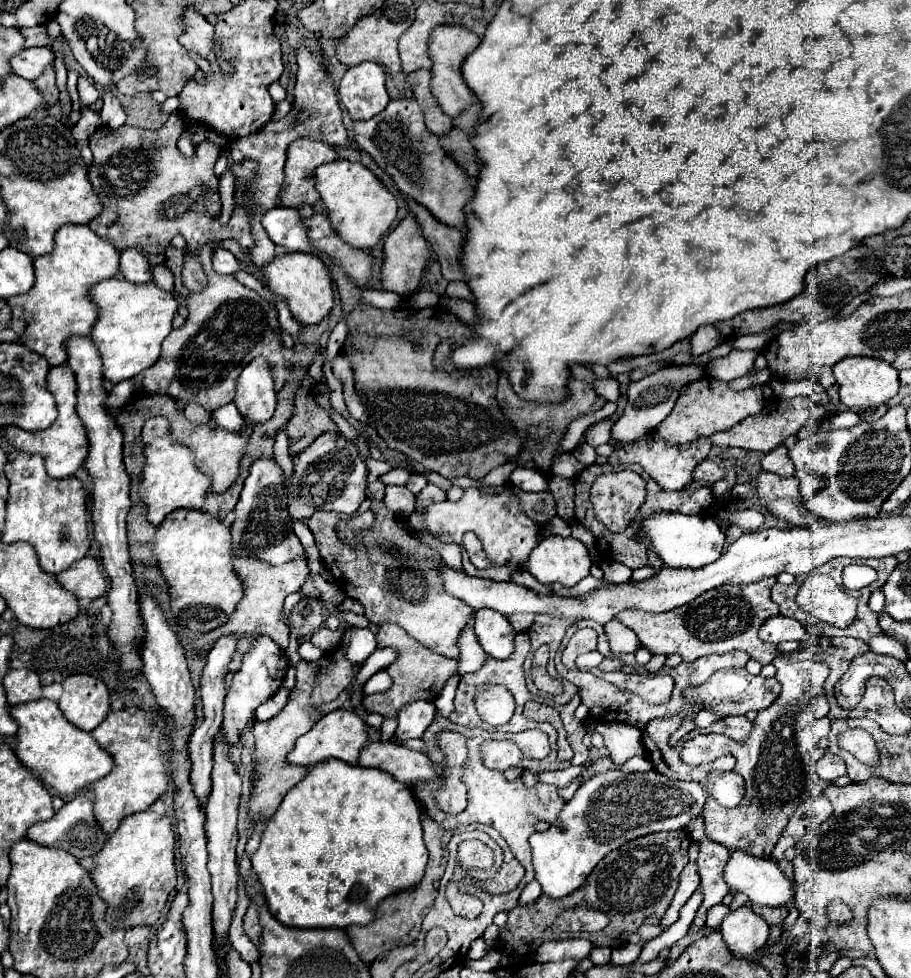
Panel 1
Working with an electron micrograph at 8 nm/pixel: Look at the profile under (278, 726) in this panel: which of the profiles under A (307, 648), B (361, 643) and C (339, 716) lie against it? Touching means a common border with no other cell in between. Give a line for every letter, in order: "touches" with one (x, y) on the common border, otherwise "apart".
A: touches (314, 660)
B: touches (345, 649)
C: touches (293, 748)

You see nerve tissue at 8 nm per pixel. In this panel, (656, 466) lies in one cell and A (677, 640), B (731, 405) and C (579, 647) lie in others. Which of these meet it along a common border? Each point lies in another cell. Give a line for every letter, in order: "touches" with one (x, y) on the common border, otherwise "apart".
A: apart
B: touches (679, 443)
C: apart

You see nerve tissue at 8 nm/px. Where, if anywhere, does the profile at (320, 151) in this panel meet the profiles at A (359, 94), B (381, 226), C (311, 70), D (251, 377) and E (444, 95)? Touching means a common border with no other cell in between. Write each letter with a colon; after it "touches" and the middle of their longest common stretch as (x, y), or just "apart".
A: apart
B: touches (314, 176)
C: touches (286, 159)
D: apart
E: apart

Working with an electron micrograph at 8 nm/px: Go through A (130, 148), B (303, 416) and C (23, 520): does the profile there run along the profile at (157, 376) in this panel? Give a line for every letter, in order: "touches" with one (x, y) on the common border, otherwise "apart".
A: touches (201, 264)
B: apart
C: apart

